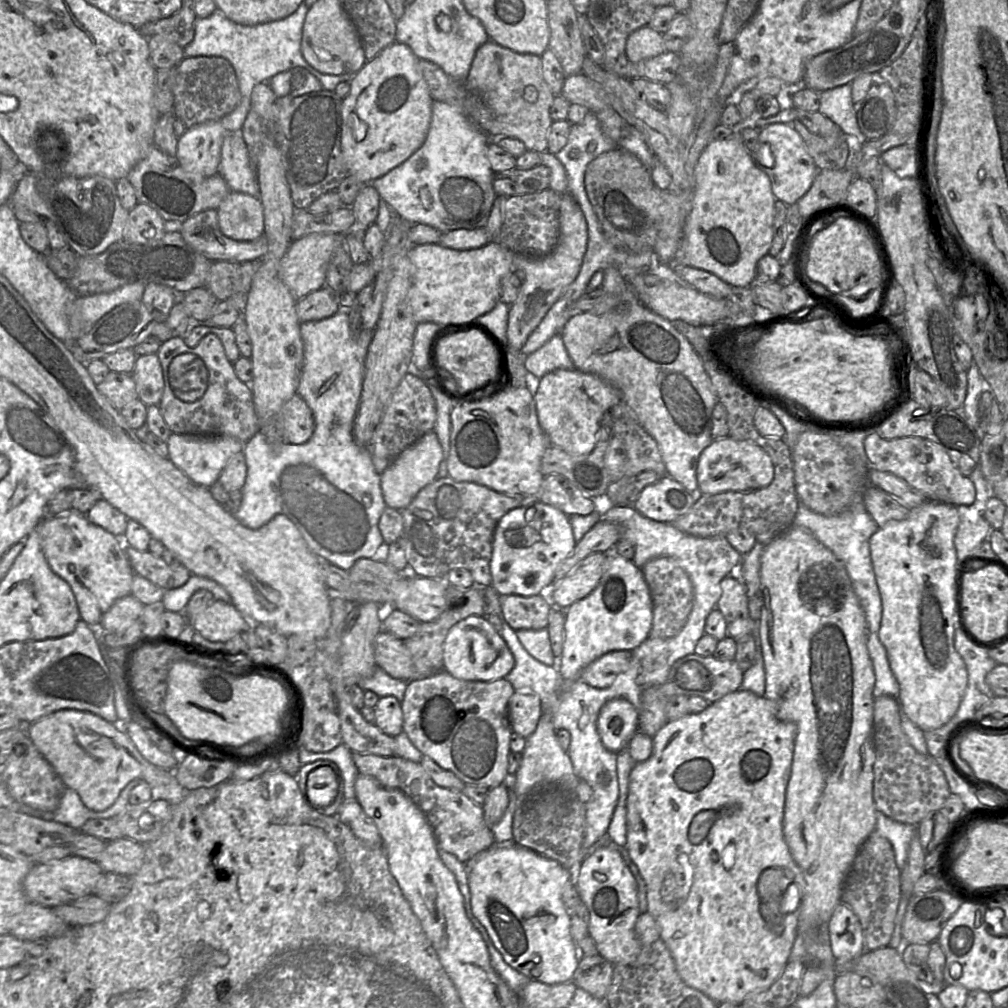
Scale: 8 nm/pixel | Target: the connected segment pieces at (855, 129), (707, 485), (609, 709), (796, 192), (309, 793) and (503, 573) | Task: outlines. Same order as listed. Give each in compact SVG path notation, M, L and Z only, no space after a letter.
M850 83L824 90L819 93L819 97L818 111L836 123L853 145L862 145L868 140L857 122L856 104L852 100Z
M725 437L713 440L702 451L697 462L696 477L698 494L702 495L757 490L772 482L774 466L769 455L755 443Z
M615 698L604 704L597 719L597 731L602 744L618 753L629 746L638 731L638 709L624 698Z
M773 123L764 127L759 133L751 156L757 167L770 178L775 198L788 206L797 203L810 189L819 171L823 170L816 166L802 137L791 124Z
M329 760L304 764L295 776L300 791L311 807L327 816L337 816L344 800L339 767Z
M541 501L508 511L497 523L490 560L491 585L500 595L546 594L555 581L560 563L573 551L576 541L570 518Z

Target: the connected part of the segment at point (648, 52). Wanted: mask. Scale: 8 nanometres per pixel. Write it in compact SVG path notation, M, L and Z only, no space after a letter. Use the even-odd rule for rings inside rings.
M649 26L632 32L626 42L626 56L630 63L638 63L664 53L663 34Z

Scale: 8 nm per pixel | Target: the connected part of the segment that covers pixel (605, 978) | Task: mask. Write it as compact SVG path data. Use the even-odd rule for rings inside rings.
M600 955L580 956L572 982L598 999L606 999L612 984L614 964Z

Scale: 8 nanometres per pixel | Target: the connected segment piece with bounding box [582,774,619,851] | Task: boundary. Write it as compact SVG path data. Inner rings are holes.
M600 774L597 781L592 784L592 797L586 804L586 826L583 839L584 851L607 837L611 819L617 805L619 786L617 777L609 785L601 782Z

